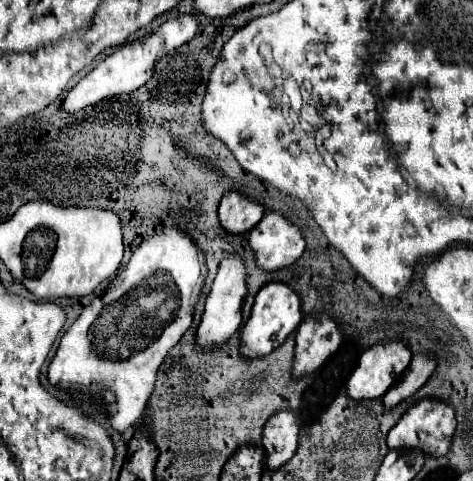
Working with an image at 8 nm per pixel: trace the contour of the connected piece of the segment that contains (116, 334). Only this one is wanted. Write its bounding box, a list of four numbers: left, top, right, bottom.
[48,227,204,433]

